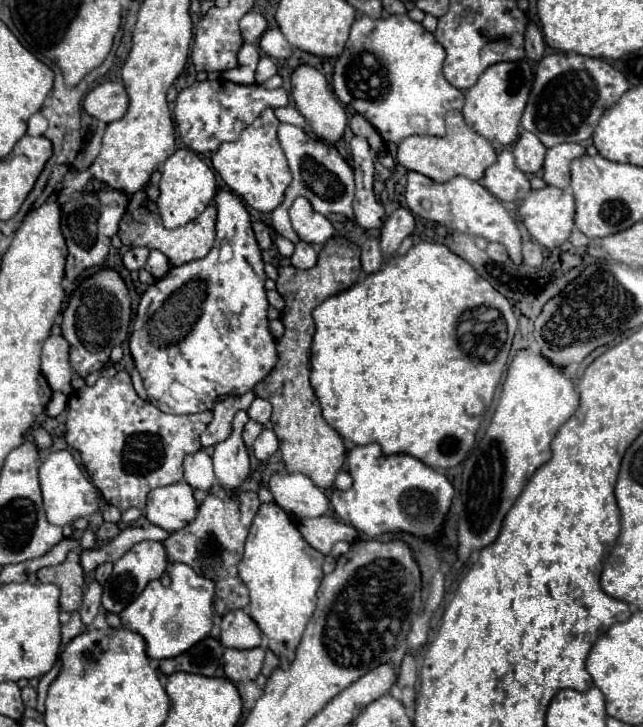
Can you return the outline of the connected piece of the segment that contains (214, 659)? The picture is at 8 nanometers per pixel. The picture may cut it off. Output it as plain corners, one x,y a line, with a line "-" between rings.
206,638
188,652
168,658
160,662
160,672
166,676
174,672
192,672
192,674
202,674
202,676
214,676
216,668
220,666
222,660
222,646
214,638

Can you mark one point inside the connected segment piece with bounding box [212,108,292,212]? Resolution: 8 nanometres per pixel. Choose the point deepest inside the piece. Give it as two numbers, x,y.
254,167

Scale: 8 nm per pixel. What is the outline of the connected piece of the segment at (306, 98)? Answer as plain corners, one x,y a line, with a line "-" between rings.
298,66
296,72
292,74
292,98
296,102
296,108
312,126
312,130
318,139
326,142
326,144
336,146
340,142
344,130
346,130
348,120
341,102
338,98
334,98
334,94
328,90
326,78
312,66

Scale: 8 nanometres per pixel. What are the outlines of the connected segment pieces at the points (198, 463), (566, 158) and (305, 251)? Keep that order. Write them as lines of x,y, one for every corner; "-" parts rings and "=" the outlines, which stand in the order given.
204,450
186,456
184,482
188,482
194,490
206,490
206,492
214,486
216,478
212,472
212,458
=
564,142
550,148
546,152
546,160
542,168
544,170
542,178
546,180
546,184
566,190
570,186
570,162
584,154
586,154
586,148
572,142
=
298,242
298,244
296,244
296,250
294,250
294,256
290,258
290,262
292,262
292,266
296,266
296,268
308,270
308,268
316,266
316,262
318,262
318,252
314,250
312,244
308,244
308,242

